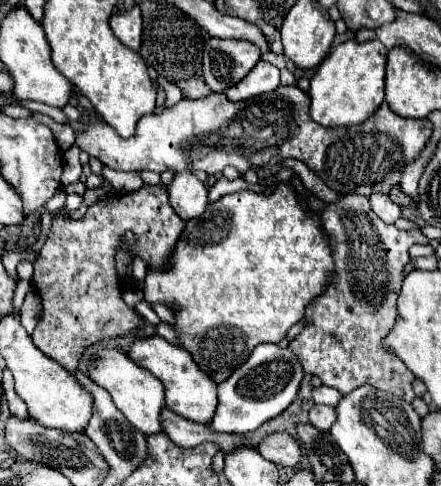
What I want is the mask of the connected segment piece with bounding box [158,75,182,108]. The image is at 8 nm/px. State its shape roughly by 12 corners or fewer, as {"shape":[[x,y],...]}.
{"shape":[[158,76],[164,87],[166,100],[164,108],[171,108],[182,98],[182,92],[176,84]]}

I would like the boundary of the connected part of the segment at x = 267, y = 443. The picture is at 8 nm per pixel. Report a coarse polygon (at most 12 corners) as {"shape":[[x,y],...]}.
{"shape":[[286,432],[264,438],[258,452],[282,468],[302,462],[302,446]]}

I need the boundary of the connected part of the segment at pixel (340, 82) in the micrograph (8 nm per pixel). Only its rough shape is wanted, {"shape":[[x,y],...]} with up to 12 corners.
{"shape":[[340,42],[310,80],[310,116],[352,126],[384,102],[388,50]]}

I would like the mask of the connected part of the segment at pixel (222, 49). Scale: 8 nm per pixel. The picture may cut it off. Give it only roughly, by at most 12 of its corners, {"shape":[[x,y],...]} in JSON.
{"shape":[[210,38],[204,80],[214,92],[260,60],[254,42]]}

